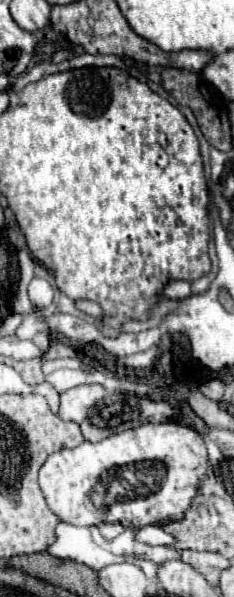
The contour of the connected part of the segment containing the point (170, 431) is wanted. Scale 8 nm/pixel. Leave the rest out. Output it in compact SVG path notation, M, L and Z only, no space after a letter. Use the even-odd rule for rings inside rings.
M165 421L165 423L143 423L135 429L127 429L123 433L115 433L115 435L109 435L107 439L99 441L99 443L91 443L91 441L83 441L81 445L73 447L73 449L61 449L57 453L53 453L45 465L41 467L39 471L39 487L49 503L49 507L55 511L55 515L59 515L61 521L65 523L71 523L71 525L99 525L101 521L103 523L121 523L123 527L145 527L145 525L163 525L163 523L171 523L171 521L181 521L185 511L191 507L191 501L193 497L199 493L201 489L201 483L207 479L207 469L209 469L209 457L207 457L207 449L205 449L205 443L199 441L199 433L195 433L191 427L185 427L181 423L175 423L175 421ZM121 469L131 469L133 473L133 479L127 479L121 471Z

